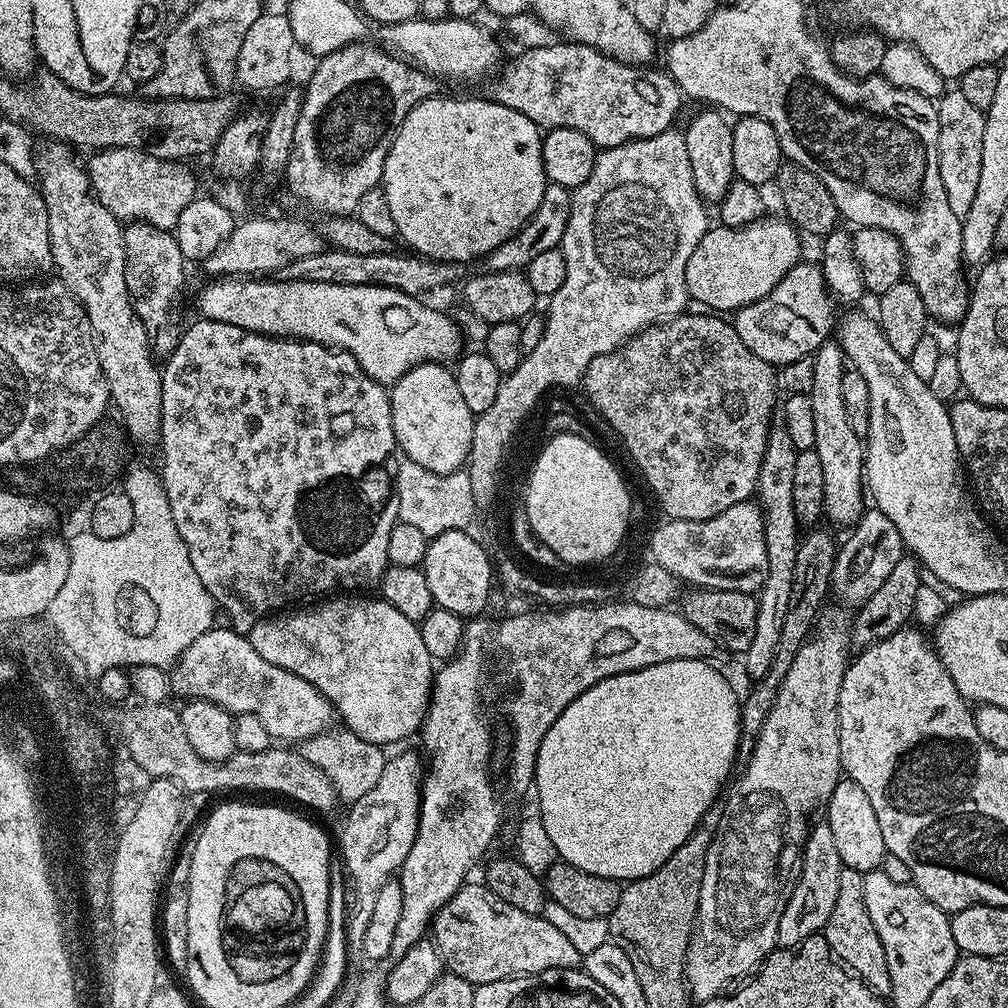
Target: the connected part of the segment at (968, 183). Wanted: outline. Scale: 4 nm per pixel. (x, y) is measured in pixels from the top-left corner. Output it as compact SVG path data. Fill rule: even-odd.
M948 90L939 97L936 104L936 113L938 114L938 170L942 174L942 187L946 190L946 202L950 202L950 210L954 210L954 214L963 217L970 211L970 206L974 206L974 194L978 190L978 178L982 175L982 134L984 133L985 109L973 106L973 104L960 93L959 90Z

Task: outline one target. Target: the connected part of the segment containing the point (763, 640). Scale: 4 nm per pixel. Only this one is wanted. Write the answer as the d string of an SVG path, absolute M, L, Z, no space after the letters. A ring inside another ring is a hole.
M782 426L773 427L768 434L766 452L762 454L762 466L758 470L755 495L764 513L764 541L768 566L764 574L764 585L760 588L756 609L756 633L750 646L742 654L744 668L753 681L761 680L774 662L774 650L778 650L778 634L786 618L786 602L790 602L792 571L798 543L798 525L794 518L794 458L797 450L790 442L790 434ZM760 496L760 500L759 500ZM797 531L797 532L796 532Z

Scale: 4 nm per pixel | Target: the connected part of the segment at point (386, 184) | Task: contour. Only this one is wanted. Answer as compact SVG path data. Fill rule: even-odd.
M443 94L429 96L428 99L418 102L406 114L402 126L392 139L390 150L386 154L384 163L384 179L382 187L386 194L386 202L390 206L390 215L394 217L396 236L409 244L413 253L427 257L434 261L476 260L487 257L502 242L509 240L518 229L538 210L538 202L542 202L542 194L546 177L542 166L542 130L526 114L518 110L510 110L510 106L502 106L491 98L485 100L447 100Z

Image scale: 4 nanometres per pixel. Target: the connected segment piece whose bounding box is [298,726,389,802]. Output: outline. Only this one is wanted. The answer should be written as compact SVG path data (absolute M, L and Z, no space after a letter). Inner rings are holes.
M343 726L303 741L298 751L302 758L306 758L306 762L318 766L318 770L322 770L326 778L330 778L337 797L345 802L357 800L362 798L362 794L367 794L378 782L389 759L381 745L366 742Z

